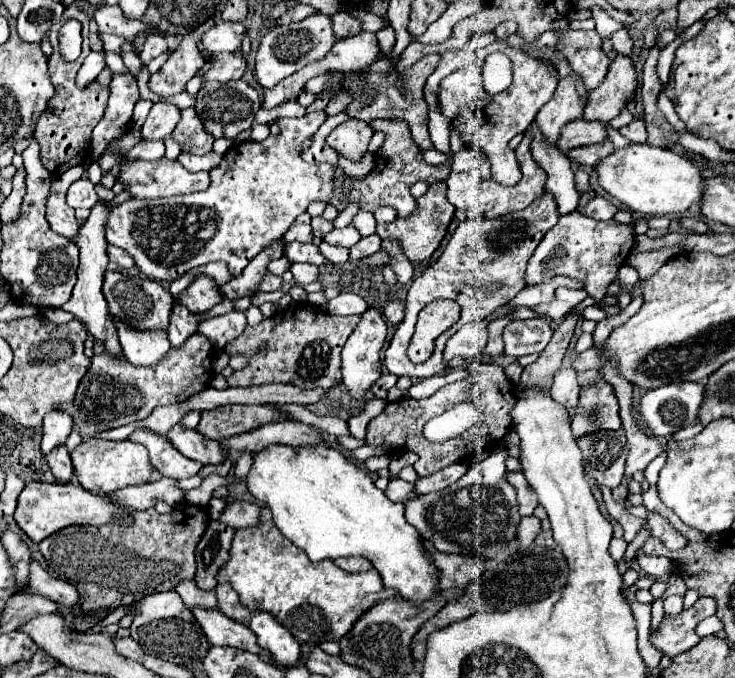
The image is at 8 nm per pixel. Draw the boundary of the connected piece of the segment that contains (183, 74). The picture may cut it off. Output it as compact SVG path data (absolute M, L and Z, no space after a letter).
M200 27L190 35L190 39L184 39L174 53L170 55L170 59L160 67L160 70L154 75L150 75L148 87L154 95L158 97L168 97L168 95L176 95L184 91L184 85L194 77L194 73L198 73L204 65L204 59L196 47L196 43L200 41Z

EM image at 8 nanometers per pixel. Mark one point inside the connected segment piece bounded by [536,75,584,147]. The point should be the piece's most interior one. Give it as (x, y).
(566, 106)

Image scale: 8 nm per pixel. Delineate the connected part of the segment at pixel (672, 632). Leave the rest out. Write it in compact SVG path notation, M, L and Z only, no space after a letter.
M700 597L690 609L684 609L680 615L664 615L658 629L650 631L652 645L670 657L692 649L692 645L700 641L696 635L696 625L708 615L714 615L714 609L716 601L712 597Z

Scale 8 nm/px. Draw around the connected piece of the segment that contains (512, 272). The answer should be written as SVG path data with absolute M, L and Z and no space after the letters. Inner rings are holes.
M544 191L538 199L534 199L534 203L530 203L526 209L522 211L512 211L508 215L500 215L498 219L466 219L462 221L454 235L450 237L444 253L440 255L440 259L436 263L432 263L418 279L414 279L414 283L408 289L408 297L406 297L406 315L404 321L398 325L390 347L384 353L384 363L388 367L388 371L396 377L432 377L436 375L436 371L442 371L442 351L446 347L446 341L466 323L472 321L482 321L486 319L496 307L506 305L516 293L520 293L526 283L524 283L524 271L528 265L528 259L532 257L534 249L538 247L538 243L544 239L544 235L558 223L558 207L556 207L556 199ZM496 281L500 285L500 289L496 289L496 293L486 293L484 287L488 283ZM434 299L454 299L460 307L462 307L462 315L460 321L456 325L452 325L450 331L446 331L442 337L436 339L436 347L432 351L432 355L422 363L422 365L414 365L408 355L408 343L412 339L414 333L414 325L416 325L416 317L418 313L424 309L424 305L428 305Z

